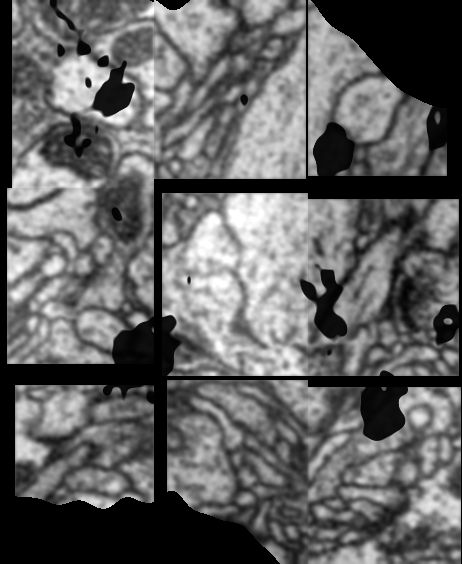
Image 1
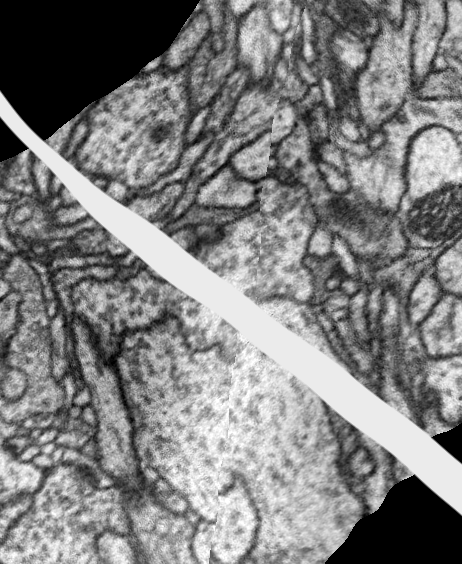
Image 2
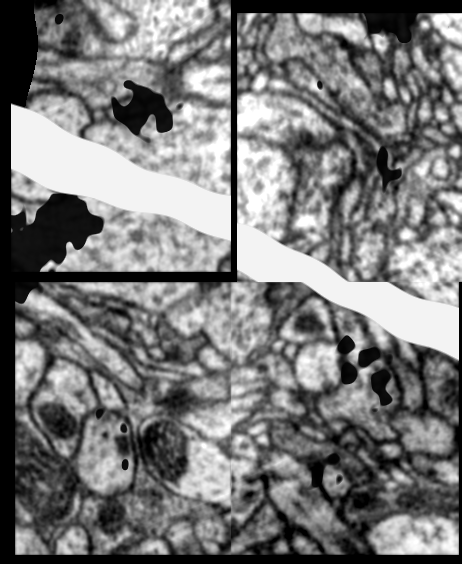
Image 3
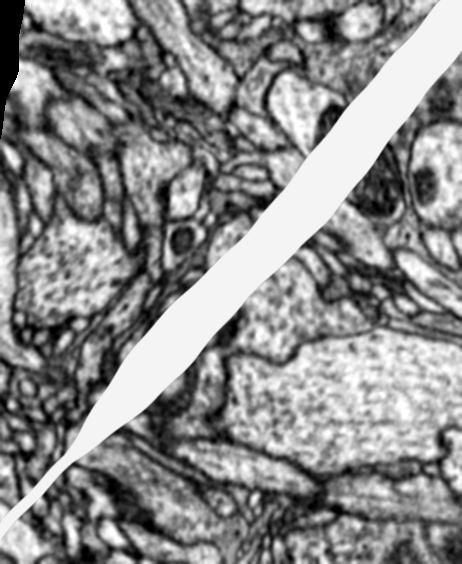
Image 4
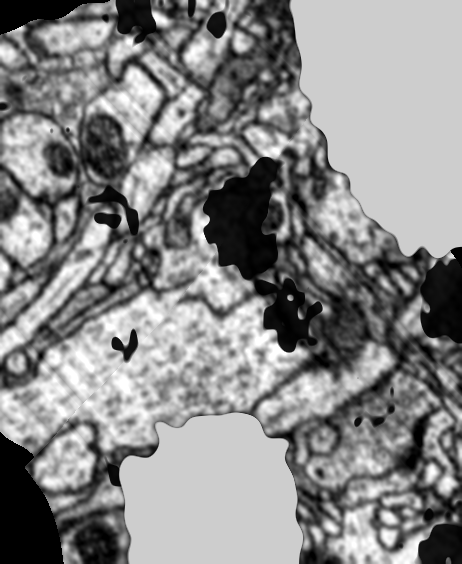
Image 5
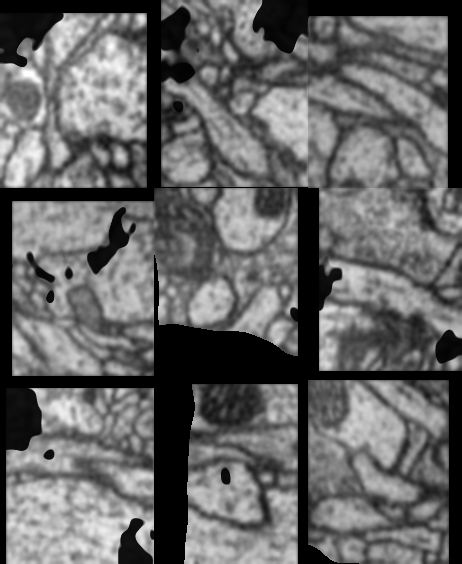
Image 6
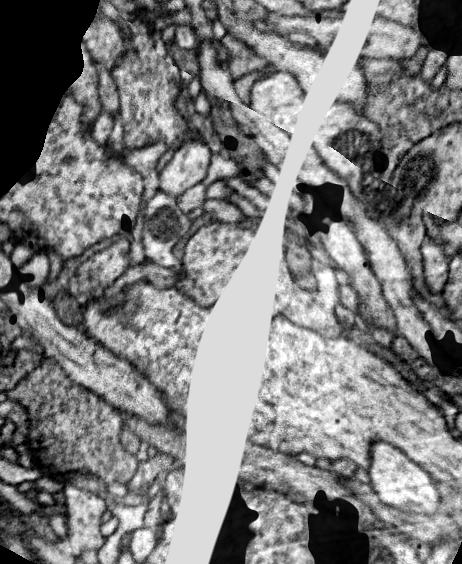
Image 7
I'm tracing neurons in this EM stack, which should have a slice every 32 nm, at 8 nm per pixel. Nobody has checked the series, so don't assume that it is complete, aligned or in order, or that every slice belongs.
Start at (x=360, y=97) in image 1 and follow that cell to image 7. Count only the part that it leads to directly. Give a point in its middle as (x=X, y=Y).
(x=400, y=482)

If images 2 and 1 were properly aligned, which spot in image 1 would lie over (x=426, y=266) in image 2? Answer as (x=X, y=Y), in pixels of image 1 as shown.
(x=132, y=130)

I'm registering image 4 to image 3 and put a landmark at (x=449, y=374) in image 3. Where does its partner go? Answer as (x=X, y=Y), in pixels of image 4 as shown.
(x=78, y=205)

